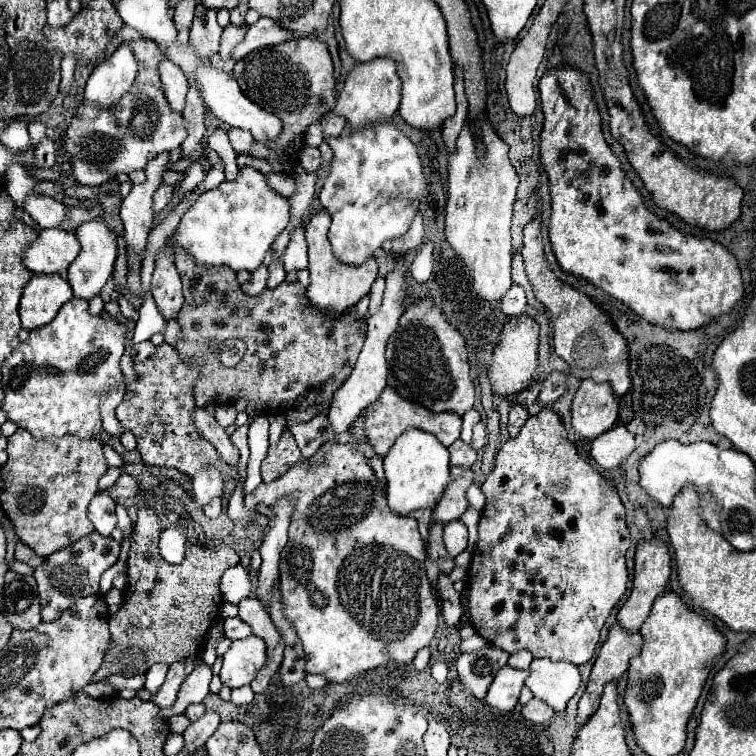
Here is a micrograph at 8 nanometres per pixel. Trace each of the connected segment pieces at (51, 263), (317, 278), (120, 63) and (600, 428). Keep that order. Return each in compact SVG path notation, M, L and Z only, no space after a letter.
M43 229L39 237L23 251L23 265L33 273L59 273L79 253L79 241L73 233L61 229Z
M325 211L313 215L305 227L305 237L309 245L309 273L311 273L307 299L315 309L323 311L331 319L339 319L347 309L355 307L369 293L373 281L377 279L377 261L367 261L357 269L349 269L349 265L337 265L337 259L333 257L327 239L327 229L329 229L329 215Z
M123 43L117 51L93 69L85 85L85 99L99 107L113 107L125 95L137 77L137 61L133 49Z
M581 381L573 397L573 431L577 437L593 441L609 431L617 421L617 399L607 383Z

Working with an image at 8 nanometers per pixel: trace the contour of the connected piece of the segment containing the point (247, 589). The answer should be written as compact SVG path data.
M241 565L227 569L221 577L221 593L223 599L233 605L239 605L243 599L247 599L251 593L251 581L247 569L243 569Z

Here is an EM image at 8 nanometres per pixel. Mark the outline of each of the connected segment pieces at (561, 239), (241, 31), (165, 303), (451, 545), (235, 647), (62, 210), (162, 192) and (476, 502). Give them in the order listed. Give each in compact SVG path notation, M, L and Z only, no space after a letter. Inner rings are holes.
M553 69L539 81L539 95L545 115L541 131L541 165L551 183L553 209L549 241L561 269L573 277L585 277L597 289L623 301L647 323L669 331L695 331L731 313L745 293L735 255L711 239L679 233L643 205L641 195L625 177L619 161L603 139L601 117L591 99L587 77L575 69Z
M227 25L223 29L223 35L221 35L221 47L219 47L219 55L223 59L229 59L231 57L231 51L235 49L235 45L243 39L245 35L245 29L247 27L235 27L235 25Z
M165 249L159 251L151 281L151 293L153 299L165 319L173 319L181 305L183 305L183 293L181 293L181 279L175 269L173 259L167 255Z
M455 519L449 525L445 525L443 541L445 541L447 551L453 557L457 557L461 551L465 551L465 547L467 547L467 527L465 527L465 523Z
M249 635L247 639L233 641L229 651L223 655L221 683L229 689L249 685L265 663L265 643L259 637Z
M31 195L23 201L21 209L25 213L29 213L41 227L57 227L67 213L67 207L61 205L57 199L53 197L45 197L45 195Z
M165 183L159 185L159 189L153 195L153 209L155 209L155 213L163 211L169 205L173 193L175 193L175 187L173 185L165 185Z
M475 483L467 489L467 503L469 503L471 509L477 509L477 511L481 511L483 505L485 505L485 497L483 497L481 489Z

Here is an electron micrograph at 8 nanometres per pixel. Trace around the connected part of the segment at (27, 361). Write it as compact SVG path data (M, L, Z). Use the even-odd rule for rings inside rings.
M71 299L59 309L57 317L49 325L31 331L27 341L23 341L3 363L1 375L5 399L1 403L1 409L5 411L9 421L13 421L19 429L27 429L33 439L63 437L65 433L75 433L79 437L101 433L99 397L101 393L113 389L113 385L117 385L117 381L121 381L123 377L119 361L125 353L127 327L115 319L91 317L87 307L87 301Z

